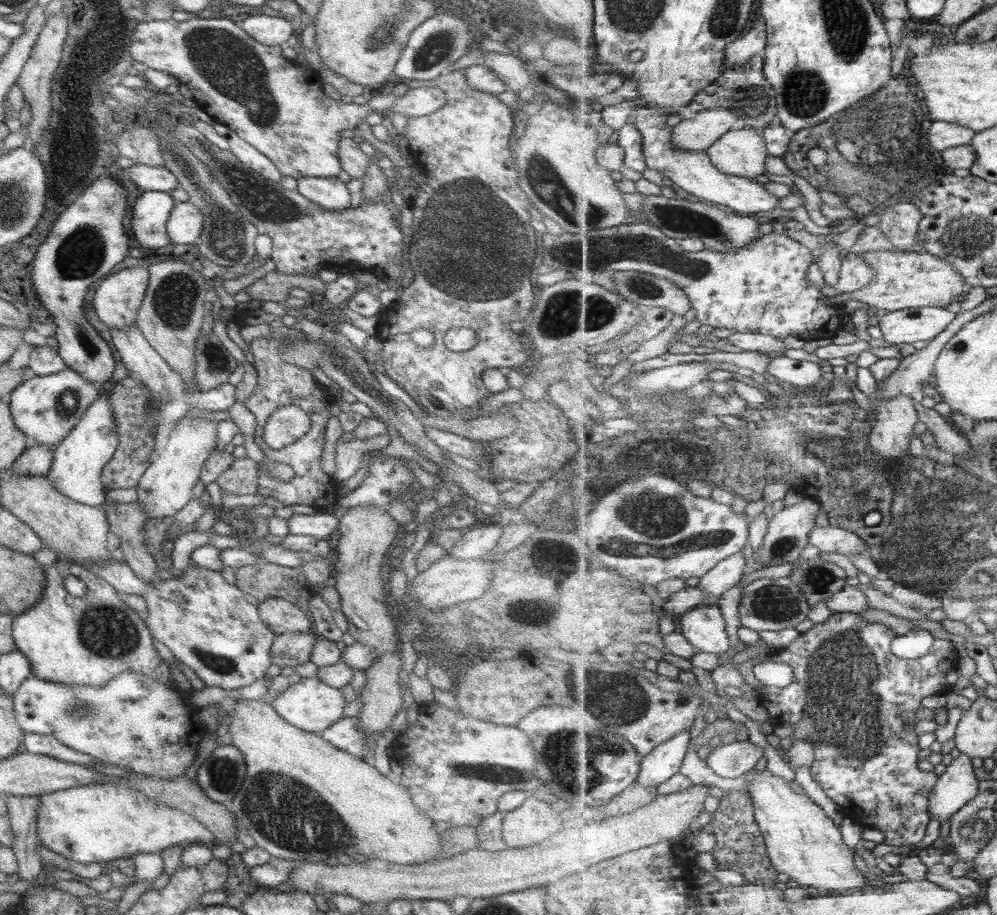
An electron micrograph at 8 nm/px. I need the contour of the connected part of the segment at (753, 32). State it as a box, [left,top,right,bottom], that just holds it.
[722,23,768,71]

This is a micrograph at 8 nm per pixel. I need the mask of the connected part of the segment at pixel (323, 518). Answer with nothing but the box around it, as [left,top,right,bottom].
[287,513,338,540]

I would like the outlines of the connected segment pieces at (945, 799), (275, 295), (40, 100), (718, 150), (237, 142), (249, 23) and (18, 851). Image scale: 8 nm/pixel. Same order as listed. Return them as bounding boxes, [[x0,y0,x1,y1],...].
[[931,754,980,821],[243,272,325,302],[15,8,67,149],[706,127,770,179],[212,120,282,181],[241,14,294,46],[4,796,43,882]]

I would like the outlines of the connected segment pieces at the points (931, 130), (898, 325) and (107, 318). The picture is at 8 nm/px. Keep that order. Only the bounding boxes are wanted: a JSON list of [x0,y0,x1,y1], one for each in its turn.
[[926,121,978,153],[880,306,957,345],[92,266,147,331]]

